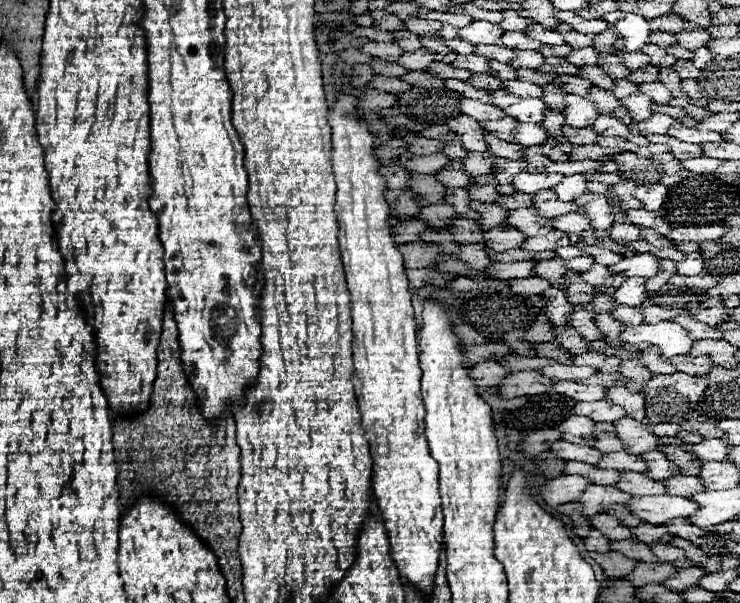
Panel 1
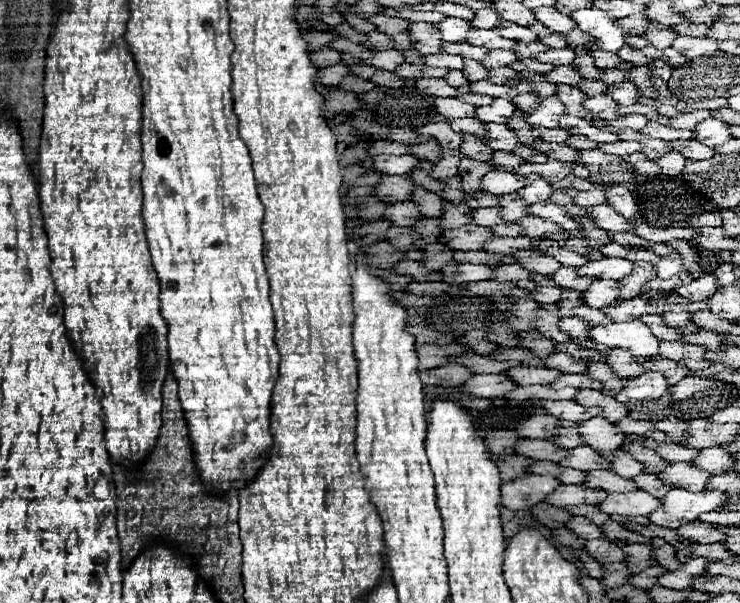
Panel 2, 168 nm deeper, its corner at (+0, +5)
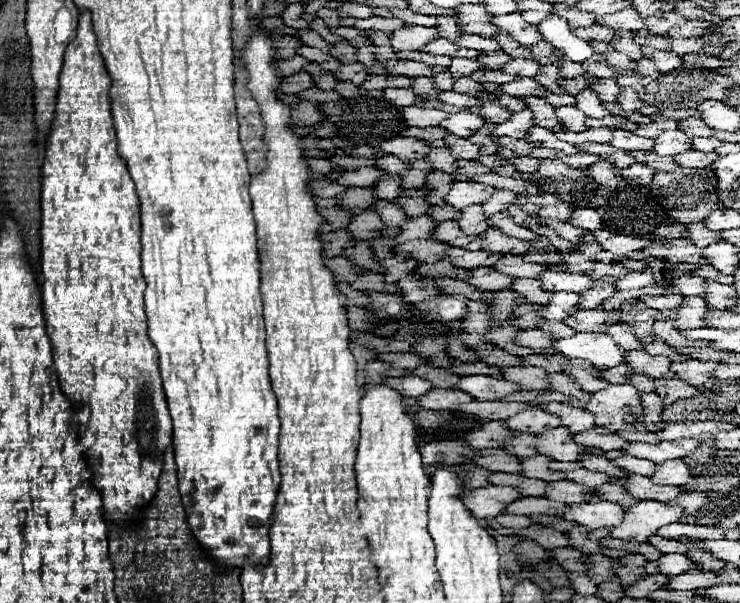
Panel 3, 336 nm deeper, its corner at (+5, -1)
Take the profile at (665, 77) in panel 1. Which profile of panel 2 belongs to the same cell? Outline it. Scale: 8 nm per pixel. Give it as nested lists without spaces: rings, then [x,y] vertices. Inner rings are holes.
[[[633,67],[627,73],[627,81],[631,81],[637,91],[645,97],[655,97],[657,91],[651,87],[651,69],[649,67]]]

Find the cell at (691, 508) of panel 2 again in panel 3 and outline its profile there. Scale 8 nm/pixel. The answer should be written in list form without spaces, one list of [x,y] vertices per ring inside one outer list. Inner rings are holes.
[[[640,501],[638,505],[630,507],[626,513],[626,521],[622,525],[610,529],[612,537],[618,539],[632,539],[632,541],[648,541],[650,535],[668,523],[680,521],[684,509],[678,505],[668,505],[662,501]]]

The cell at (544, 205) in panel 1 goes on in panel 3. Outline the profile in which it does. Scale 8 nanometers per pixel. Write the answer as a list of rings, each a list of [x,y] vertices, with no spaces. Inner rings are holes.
[[[482,205],[466,207],[462,217],[458,219],[458,223],[462,223],[464,233],[470,233],[470,235],[480,235],[480,233],[484,233],[484,231],[488,231],[492,227],[488,223],[488,217],[482,211]]]

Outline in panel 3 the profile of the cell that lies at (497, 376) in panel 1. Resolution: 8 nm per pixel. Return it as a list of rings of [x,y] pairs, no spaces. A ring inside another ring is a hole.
[[[408,375],[408,377],[398,377],[398,379],[390,377],[386,383],[394,389],[400,389],[400,393],[408,399],[420,399],[424,393],[434,389],[432,383],[428,383],[426,379],[422,379],[418,375]]]

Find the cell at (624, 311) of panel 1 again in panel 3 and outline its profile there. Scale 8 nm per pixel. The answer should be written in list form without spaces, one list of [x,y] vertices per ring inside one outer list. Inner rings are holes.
[[[546,321],[544,325],[540,325],[544,331],[548,331],[552,335],[552,339],[562,339],[562,337],[570,337],[576,331],[572,327],[568,327],[564,321]]]

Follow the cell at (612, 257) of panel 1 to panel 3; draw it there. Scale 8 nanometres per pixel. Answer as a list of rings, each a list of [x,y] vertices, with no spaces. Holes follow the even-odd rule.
[[[504,255],[496,265],[494,265],[500,273],[512,275],[512,277],[538,277],[544,271],[548,271],[546,265],[538,265],[538,263],[528,263],[524,259],[524,255]]]

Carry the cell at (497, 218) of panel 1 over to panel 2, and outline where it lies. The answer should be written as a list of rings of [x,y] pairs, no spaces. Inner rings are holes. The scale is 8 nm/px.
[[[447,203],[441,211],[441,227],[443,229],[457,229],[461,225],[467,225],[471,221],[469,213],[471,213],[471,209],[465,207],[463,203],[459,203],[459,205]]]

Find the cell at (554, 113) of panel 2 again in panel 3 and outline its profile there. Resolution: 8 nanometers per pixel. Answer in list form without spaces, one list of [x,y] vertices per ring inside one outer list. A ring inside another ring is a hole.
[[[524,109],[520,113],[514,113],[508,121],[496,125],[496,129],[492,131],[492,135],[496,137],[502,137],[502,135],[508,135],[508,137],[516,137],[516,139],[524,139],[528,129],[534,127],[534,113],[530,109]]]

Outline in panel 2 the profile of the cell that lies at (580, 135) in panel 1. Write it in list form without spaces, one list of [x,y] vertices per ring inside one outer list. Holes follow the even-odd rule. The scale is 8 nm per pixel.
[[[539,127],[539,129],[533,129],[533,135],[535,135],[535,137],[541,137],[543,141],[551,141],[551,143],[563,143],[563,141],[567,141],[569,131],[559,129],[559,127],[555,127],[555,129],[543,129],[543,127]]]

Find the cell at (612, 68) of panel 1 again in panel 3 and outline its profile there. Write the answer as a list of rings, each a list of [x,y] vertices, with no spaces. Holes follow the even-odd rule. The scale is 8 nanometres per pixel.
[[[544,65],[542,71],[536,75],[536,81],[542,83],[552,93],[564,93],[564,87],[560,87],[558,79],[560,79],[560,65]]]

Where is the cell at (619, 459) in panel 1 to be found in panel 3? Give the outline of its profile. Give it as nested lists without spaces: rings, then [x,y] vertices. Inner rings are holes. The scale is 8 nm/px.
[[[536,455],[530,459],[522,459],[522,475],[524,477],[534,477],[534,479],[544,479],[544,481],[556,481],[556,479],[564,479],[562,471],[552,471],[548,465],[552,463],[550,457],[544,455]]]

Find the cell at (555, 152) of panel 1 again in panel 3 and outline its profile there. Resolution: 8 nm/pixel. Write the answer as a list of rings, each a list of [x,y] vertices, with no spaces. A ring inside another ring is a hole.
[[[482,155],[478,159],[482,165],[490,167],[494,173],[500,173],[500,175],[510,175],[510,177],[516,177],[518,175],[518,169],[504,157],[500,155]]]

